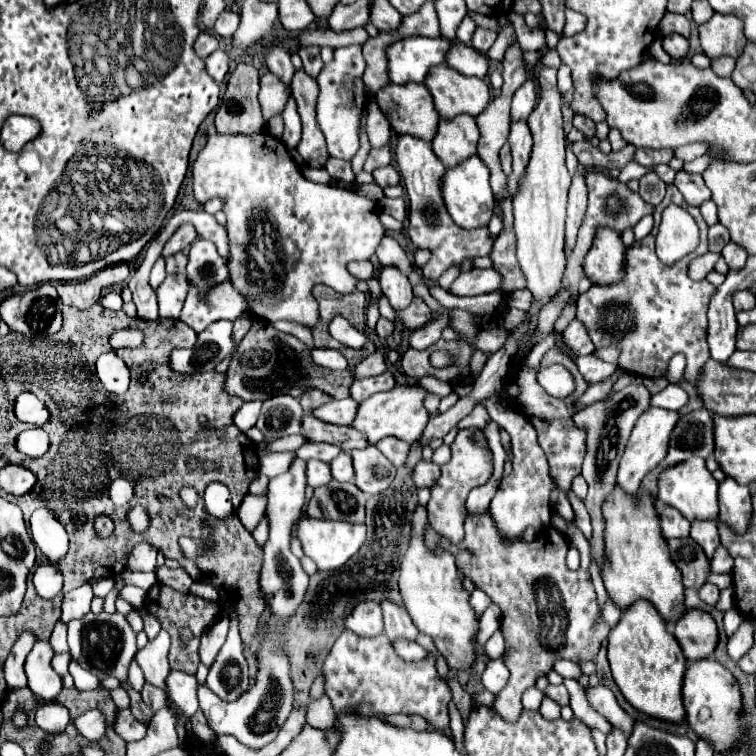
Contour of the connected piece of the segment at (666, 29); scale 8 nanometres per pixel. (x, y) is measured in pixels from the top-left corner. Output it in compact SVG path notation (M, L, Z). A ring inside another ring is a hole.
M667 12L667 14L663 16L661 24L659 24L661 36L667 36L667 34L677 32L677 34L689 38L689 30L691 30L691 22L689 22L685 16L681 16L681 14L669 14L669 12Z

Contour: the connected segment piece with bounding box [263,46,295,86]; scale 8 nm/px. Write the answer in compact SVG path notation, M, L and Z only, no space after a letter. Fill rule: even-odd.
M273 46L273 48L269 48L263 54L263 58L265 58L267 68L273 74L277 74L289 86L291 84L291 78L293 78L293 72L295 72L295 68L293 68L293 64L289 60L289 52L283 46Z

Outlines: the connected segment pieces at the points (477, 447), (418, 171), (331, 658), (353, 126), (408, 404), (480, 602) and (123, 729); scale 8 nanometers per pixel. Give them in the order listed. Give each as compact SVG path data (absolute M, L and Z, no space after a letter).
M465 428L457 432L457 438L451 444L451 460L441 466L441 476L431 488L431 500L427 504L429 524L441 536L449 538L451 544L459 544L463 540L463 522L465 522L465 500L469 492L477 486L487 484L493 474L493 456L487 446L487 440L481 430Z
M399 136L397 148L395 148L399 172L403 176L407 194L409 194L409 228L407 236L419 250L429 250L431 258L421 268L421 274L425 280L435 282L445 270L453 266L461 266L463 260L475 258L475 256L489 256L493 248L493 240L487 234L487 228L477 230L463 230L459 228L451 216L447 216L447 208L443 204L443 196L439 192L439 180L443 180L445 166L439 162L435 152L431 150L431 144L415 138L415 136Z
M345 630L339 636L339 640L333 644L333 648L323 664L323 674L327 678L325 694L331 698L337 712L343 708L361 706L363 710L367 710L371 714L381 712L383 716L387 716L387 714L421 714L429 720L429 724L435 730L449 728L450 718L447 714L447 704L451 702L451 688L447 686L445 680L439 678L437 668L435 668L435 658L429 654L427 660L405 662L393 652L393 646L385 634L379 634L373 638L361 638L361 636L355 636L355 632Z
M353 44L345 48L337 48L333 52L331 64L325 64L319 74L319 102L317 102L317 122L327 138L327 148L333 158L351 160L359 150L359 124L361 112L365 110L365 60L361 52L363 44Z
M395 386L387 392L377 392L375 396L369 396L363 404L359 404L357 416L351 426L363 432L369 444L377 444L385 436L397 436L399 440L413 444L415 440L419 440L429 420L429 414L423 406L423 398L425 390L419 386Z
M475 588L473 594L471 594L471 606L475 608L475 612L477 612L477 614L483 614L483 610L485 610L489 604L491 604L489 596L487 596L483 590Z
M130 709L120 710L114 724L115 731L125 741L137 741L144 738L147 727L139 722Z

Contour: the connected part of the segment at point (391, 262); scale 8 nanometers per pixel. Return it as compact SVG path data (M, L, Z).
M383 236L383 242L379 242L379 248L377 248L375 254L377 254L379 263L388 263L388 266L395 266L406 276L415 269L413 263L407 260L399 242L391 236Z

